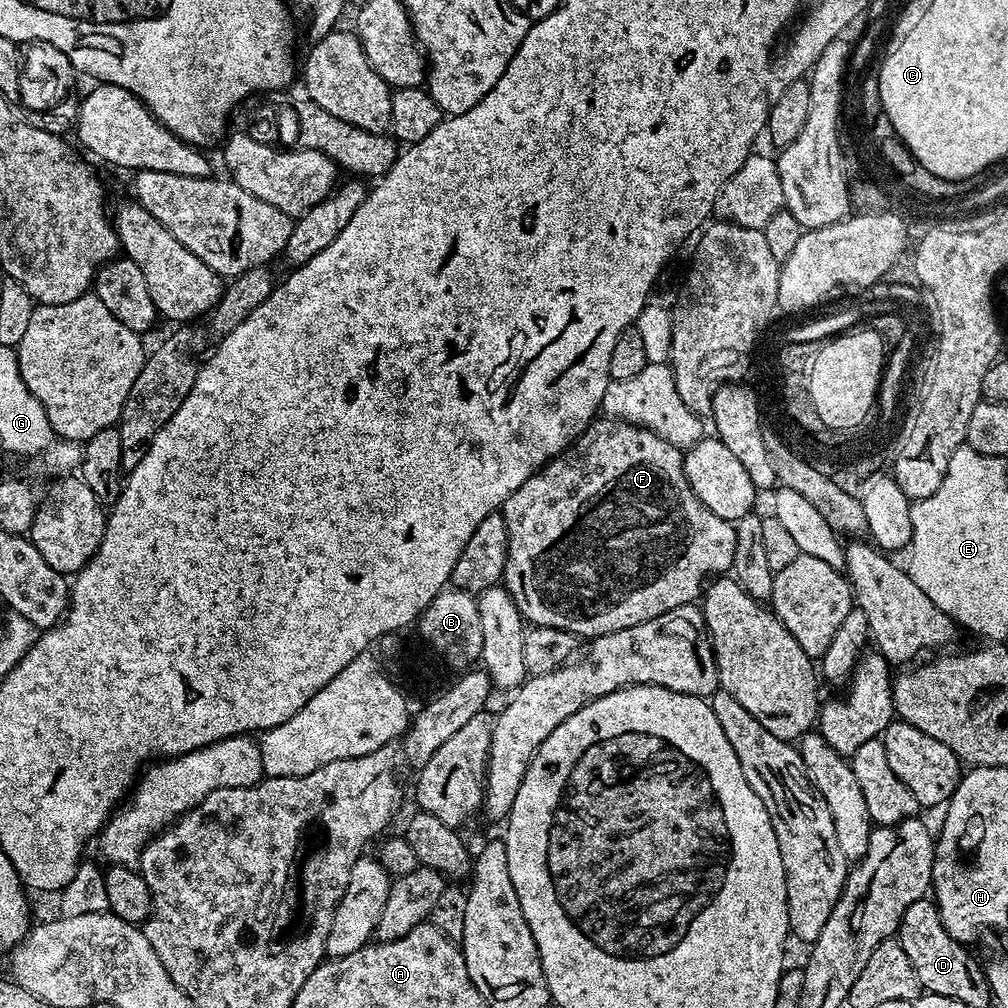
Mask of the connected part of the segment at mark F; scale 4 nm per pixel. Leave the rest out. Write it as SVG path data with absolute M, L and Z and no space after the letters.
M597 418L593 420L592 425L578 437L575 442L563 454L556 457L555 460L549 460L542 468L537 468L530 478L526 478L526 482L522 482L522 486L518 486L518 490L514 490L514 494L510 494L510 498L506 498L502 509L502 515L506 523L508 523L508 553L506 554L506 566L504 567L504 575L502 577L502 587L509 592L510 598L517 606L517 610L527 621L529 625L538 627L554 627L560 631L571 632L577 637L591 638L594 636L605 636L606 634L614 634L614 630L626 630L630 626L638 626L638 622L650 622L650 618L658 618L662 614L666 614L670 610L674 610L678 606L686 606L687 604L696 604L701 599L702 593L706 585L713 578L720 578L731 569L734 562L734 546L736 545L736 525L726 518L718 518L718 514L714 514L714 510L707 508L694 494L694 490L690 486L690 482L684 473L684 452L670 442L663 440L655 432L648 428L643 428L638 424L634 424L628 420L613 418Z

